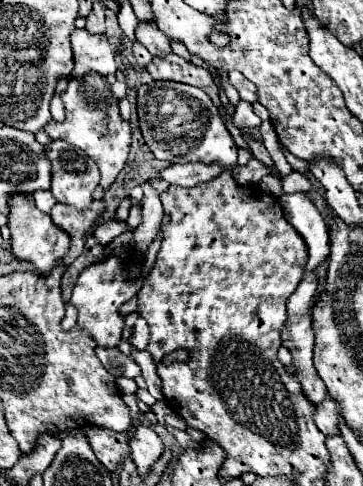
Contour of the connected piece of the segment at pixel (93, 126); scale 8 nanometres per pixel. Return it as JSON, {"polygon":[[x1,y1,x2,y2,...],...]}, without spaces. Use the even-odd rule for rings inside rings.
{"polygon":[[89,73,81,79,69,79,65,91,61,93,61,101,65,105,65,121,49,121,45,125,45,133,49,135,51,141,65,141,73,147,83,149,99,167,101,171,101,181,99,187,95,189,95,199,103,199,107,187,115,181,119,171,123,169,131,145,131,127,127,121,121,119,117,99,113,97,109,85,105,79,97,73]]}

